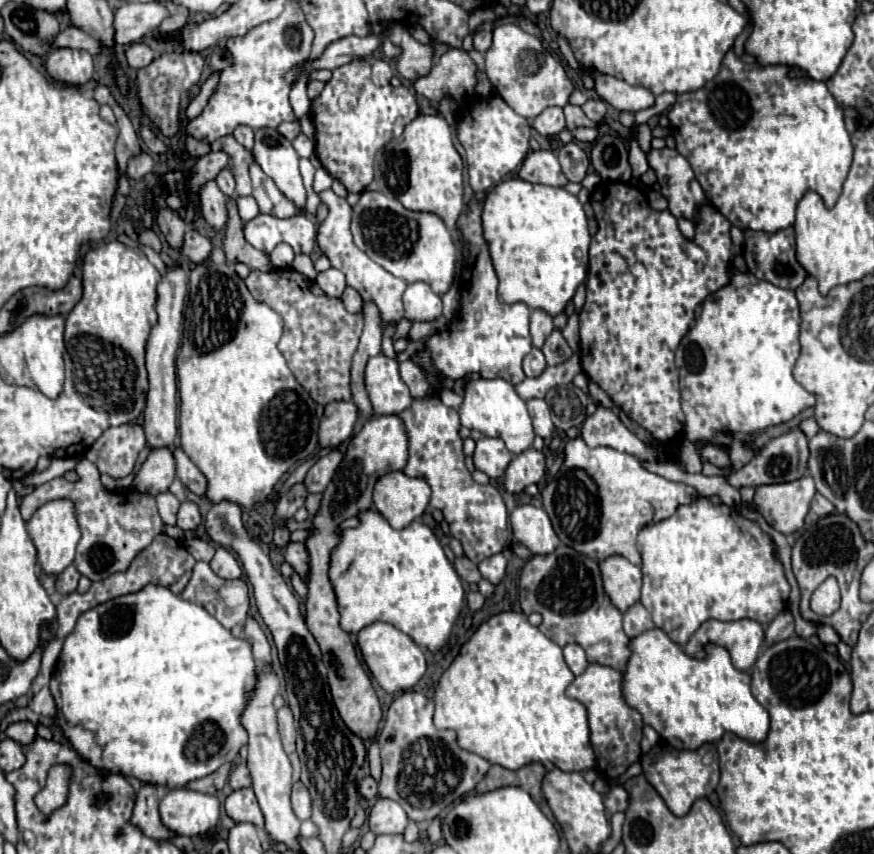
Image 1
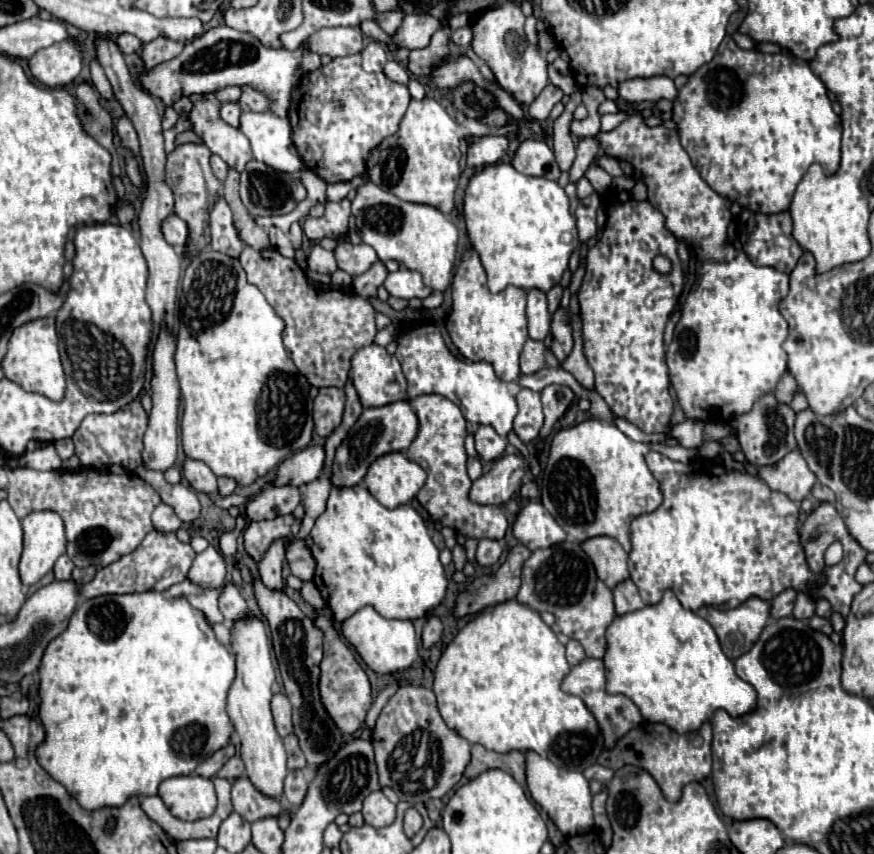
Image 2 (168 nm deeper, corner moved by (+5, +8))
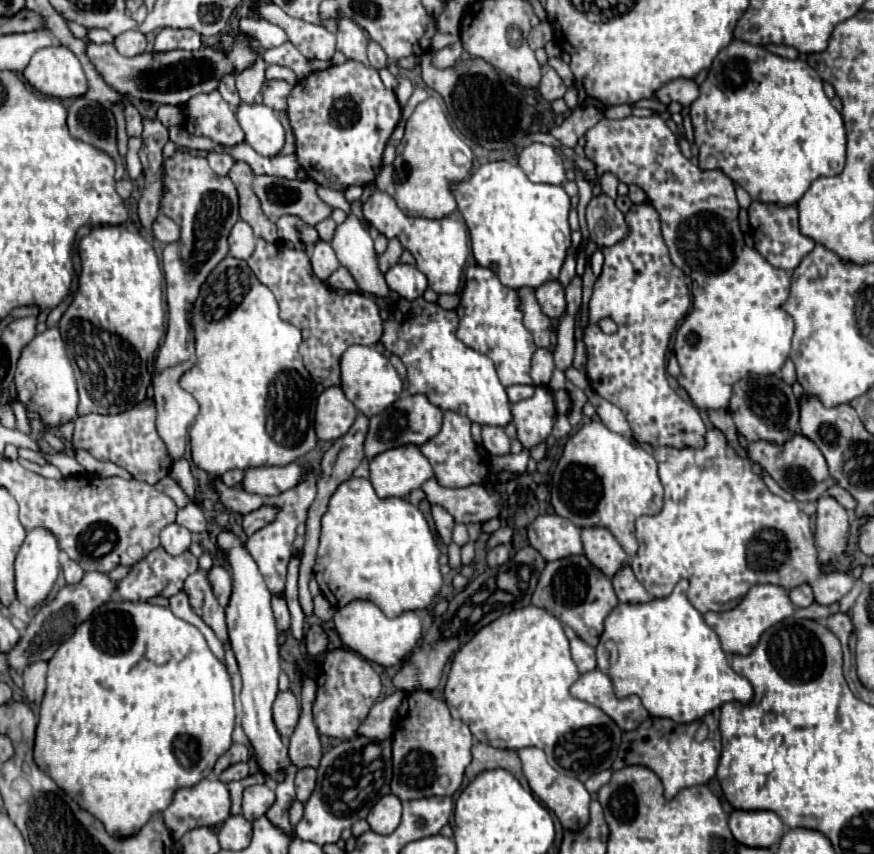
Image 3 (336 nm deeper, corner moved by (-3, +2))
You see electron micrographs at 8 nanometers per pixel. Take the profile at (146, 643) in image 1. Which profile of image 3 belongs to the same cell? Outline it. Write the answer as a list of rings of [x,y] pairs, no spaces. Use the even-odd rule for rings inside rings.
[[[109,600],[101,604],[87,622],[79,624],[75,634],[59,646],[59,650],[49,660],[47,672],[47,692],[41,702],[39,726],[35,738],[35,764],[51,776],[59,788],[63,788],[71,796],[81,796],[79,804],[87,808],[95,818],[107,826],[109,834],[133,834],[141,830],[147,818],[155,812],[165,810],[171,804],[173,792],[177,788],[195,786],[203,778],[209,776],[217,758],[231,748],[231,734],[235,726],[235,704],[233,704],[233,684],[227,672],[227,666],[209,650],[205,636],[189,622],[177,618],[169,608],[149,604],[149,602],[123,602]]]

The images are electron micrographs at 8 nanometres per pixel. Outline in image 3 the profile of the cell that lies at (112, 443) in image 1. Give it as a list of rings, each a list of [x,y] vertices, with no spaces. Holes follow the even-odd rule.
[[[143,400],[141,404],[133,406],[131,410],[115,416],[101,416],[101,414],[87,414],[75,420],[75,434],[73,434],[73,448],[87,450],[93,458],[101,462],[115,462],[117,466],[125,468],[135,480],[157,484],[165,478],[171,470],[171,458],[167,448],[163,446],[157,430],[155,430],[155,404],[153,400]]]

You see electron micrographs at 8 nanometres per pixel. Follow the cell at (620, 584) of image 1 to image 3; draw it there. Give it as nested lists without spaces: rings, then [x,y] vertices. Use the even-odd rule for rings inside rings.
[[[603,528],[581,530],[581,542],[589,562],[597,566],[609,580],[623,566],[627,566],[629,556],[625,554],[621,544],[615,540],[615,536],[609,530],[603,530]]]

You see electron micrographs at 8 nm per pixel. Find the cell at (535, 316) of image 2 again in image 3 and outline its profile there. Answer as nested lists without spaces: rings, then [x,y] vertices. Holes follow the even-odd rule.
[[[547,282],[547,286],[539,286],[535,290],[537,302],[551,320],[557,320],[565,312],[565,290],[559,282]]]

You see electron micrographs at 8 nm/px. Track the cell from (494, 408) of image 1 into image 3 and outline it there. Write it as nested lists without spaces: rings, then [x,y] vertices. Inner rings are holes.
[[[401,298],[385,322],[381,342],[407,366],[409,394],[425,394],[437,408],[463,414],[481,426],[487,424],[505,428],[513,422],[513,414],[507,392],[497,378],[495,364],[487,356],[467,348],[455,336],[457,324],[459,318],[455,310],[443,310],[423,298],[413,302]]]

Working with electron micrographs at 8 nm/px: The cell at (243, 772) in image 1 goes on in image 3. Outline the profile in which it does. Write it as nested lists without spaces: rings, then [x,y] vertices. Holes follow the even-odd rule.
[[[239,762],[239,764],[233,764],[233,766],[229,766],[221,776],[219,776],[219,780],[221,782],[233,782],[233,780],[243,780],[243,778],[247,778],[249,776],[249,766],[245,764],[245,762]]]

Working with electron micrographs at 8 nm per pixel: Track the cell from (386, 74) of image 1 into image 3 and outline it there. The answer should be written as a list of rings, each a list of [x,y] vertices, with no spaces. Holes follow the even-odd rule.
[[[369,42],[367,52],[369,52],[369,64],[371,64],[371,68],[375,68],[375,70],[387,68],[387,54],[383,52],[383,48],[377,42]]]

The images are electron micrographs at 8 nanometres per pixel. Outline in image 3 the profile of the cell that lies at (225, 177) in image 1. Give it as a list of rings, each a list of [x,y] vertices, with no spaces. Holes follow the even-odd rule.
[[[211,150],[207,154],[207,160],[209,160],[209,166],[215,170],[215,174],[219,174],[219,176],[227,176],[235,164],[235,160],[229,154],[219,152],[219,150]]]

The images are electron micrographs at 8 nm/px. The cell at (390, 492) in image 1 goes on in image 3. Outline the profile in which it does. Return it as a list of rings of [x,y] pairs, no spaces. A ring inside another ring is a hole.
[[[399,446],[393,450],[387,450],[371,460],[371,484],[379,498],[407,498],[413,490],[421,488],[429,478],[433,478],[433,470],[427,462],[427,458],[421,454],[419,446]]]

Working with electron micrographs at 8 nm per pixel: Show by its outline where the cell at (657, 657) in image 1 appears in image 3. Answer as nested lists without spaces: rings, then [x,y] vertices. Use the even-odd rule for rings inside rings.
[[[681,580],[675,590],[663,598],[663,600],[651,600],[645,604],[619,604],[605,620],[605,632],[601,636],[601,642],[597,646],[597,666],[603,670],[613,686],[615,694],[619,698],[627,696],[639,696],[643,706],[651,716],[657,718],[669,718],[677,724],[691,724],[695,720],[701,720],[703,716],[711,714],[713,710],[721,708],[727,702],[741,702],[749,704],[753,700],[753,686],[747,678],[735,674],[735,670],[729,666],[727,654],[721,650],[719,636],[711,626],[705,624],[703,614],[697,612],[691,602],[687,600],[687,580]],[[613,640],[619,650],[619,658],[615,664],[609,664],[609,652],[605,648],[605,642]]]

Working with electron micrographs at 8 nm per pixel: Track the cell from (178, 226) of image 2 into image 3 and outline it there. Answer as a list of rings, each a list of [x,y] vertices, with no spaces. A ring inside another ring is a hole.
[[[159,216],[153,224],[153,234],[163,244],[171,244],[181,238],[181,228],[169,216]]]

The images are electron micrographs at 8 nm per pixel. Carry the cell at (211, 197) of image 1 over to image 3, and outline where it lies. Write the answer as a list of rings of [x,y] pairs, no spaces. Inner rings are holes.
[[[239,220],[229,234],[229,256],[247,260],[255,250],[255,234],[247,222]]]

